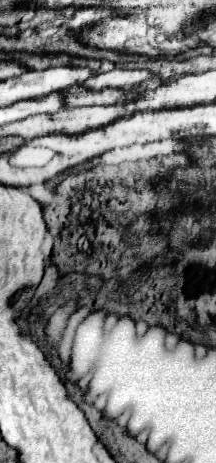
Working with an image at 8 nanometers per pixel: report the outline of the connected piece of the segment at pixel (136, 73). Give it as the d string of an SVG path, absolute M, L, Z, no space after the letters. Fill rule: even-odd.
M113 70L113 72L105 72L105 74L97 74L97 76L91 76L85 86L89 90L101 90L101 88L107 88L107 86L117 86L117 88L123 88L123 86L135 86L135 84L141 84L145 78L153 76L151 72L147 70Z

